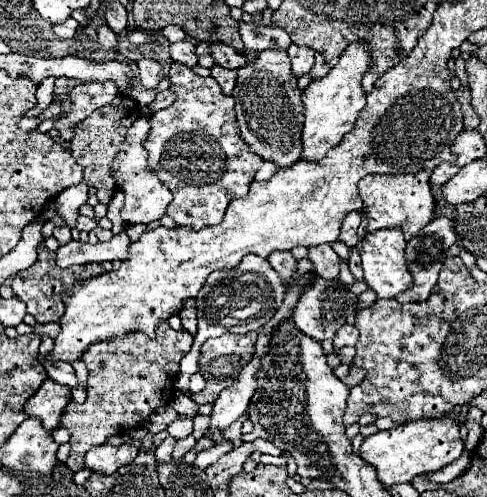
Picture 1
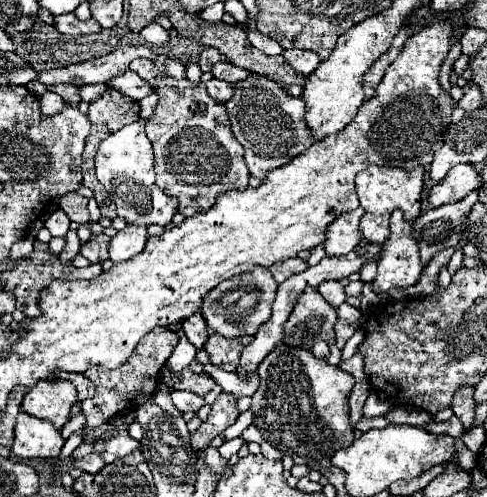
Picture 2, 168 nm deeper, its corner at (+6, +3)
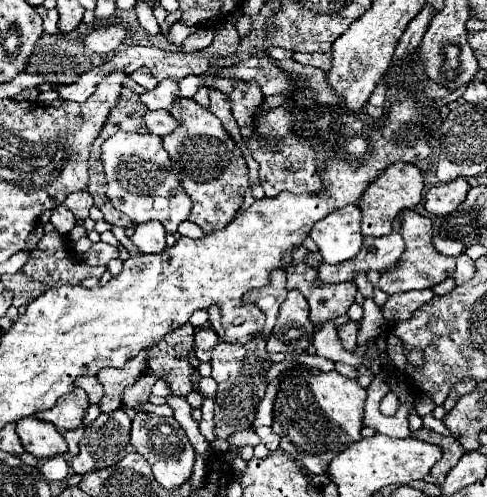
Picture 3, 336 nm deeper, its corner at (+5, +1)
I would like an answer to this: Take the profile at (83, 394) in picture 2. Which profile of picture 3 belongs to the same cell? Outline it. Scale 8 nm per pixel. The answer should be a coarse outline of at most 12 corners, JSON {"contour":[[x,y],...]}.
{"contour":[[79,377],[75,385],[87,391],[91,403],[103,397],[97,377]]}

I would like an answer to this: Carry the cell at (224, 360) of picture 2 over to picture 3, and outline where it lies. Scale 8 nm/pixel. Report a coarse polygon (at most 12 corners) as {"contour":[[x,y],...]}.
{"contour":[[259,335],[213,349],[215,433],[251,429],[273,367]]}

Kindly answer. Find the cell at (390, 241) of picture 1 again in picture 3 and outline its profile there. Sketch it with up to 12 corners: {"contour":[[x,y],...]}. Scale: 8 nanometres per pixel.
{"contour":[[405,209],[407,249],[379,279],[387,295],[431,289],[455,259],[435,251],[431,217]]}

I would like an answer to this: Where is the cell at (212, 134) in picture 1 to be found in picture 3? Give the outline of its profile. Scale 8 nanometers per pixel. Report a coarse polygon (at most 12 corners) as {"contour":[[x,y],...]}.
{"contour":[[193,99],[163,137],[205,233],[235,217],[247,161],[221,121]]}

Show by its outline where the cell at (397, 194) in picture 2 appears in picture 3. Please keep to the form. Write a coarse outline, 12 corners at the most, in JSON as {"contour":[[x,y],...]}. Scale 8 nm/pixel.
{"contour":[[389,165],[361,195],[361,235],[391,233],[421,201],[423,175]]}

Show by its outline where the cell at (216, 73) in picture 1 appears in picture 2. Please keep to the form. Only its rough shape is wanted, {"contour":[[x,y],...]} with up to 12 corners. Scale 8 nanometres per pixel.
{"contour":[[212,77],[206,83],[210,97],[226,103],[232,95],[228,81]]}

